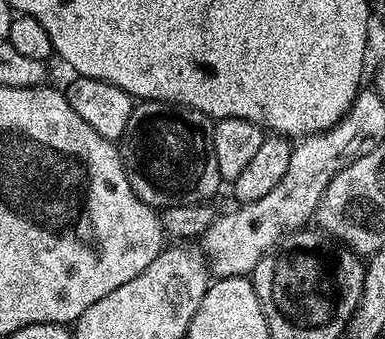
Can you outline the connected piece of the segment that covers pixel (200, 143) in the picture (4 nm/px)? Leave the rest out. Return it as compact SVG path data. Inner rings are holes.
M142 100L134 107L131 122L127 124L119 144L121 159L125 162L125 173L129 185L140 200L152 208L164 210L171 206L204 204L212 201L213 195L223 187L219 174L219 162L215 162L213 129L210 117L194 108L182 108L179 104L164 104L158 100Z

